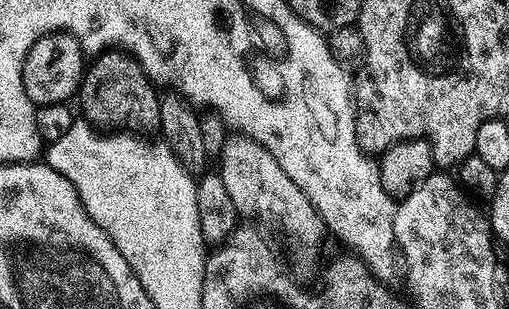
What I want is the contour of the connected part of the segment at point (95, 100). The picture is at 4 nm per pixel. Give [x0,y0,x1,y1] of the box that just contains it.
[79,48,159,132]

